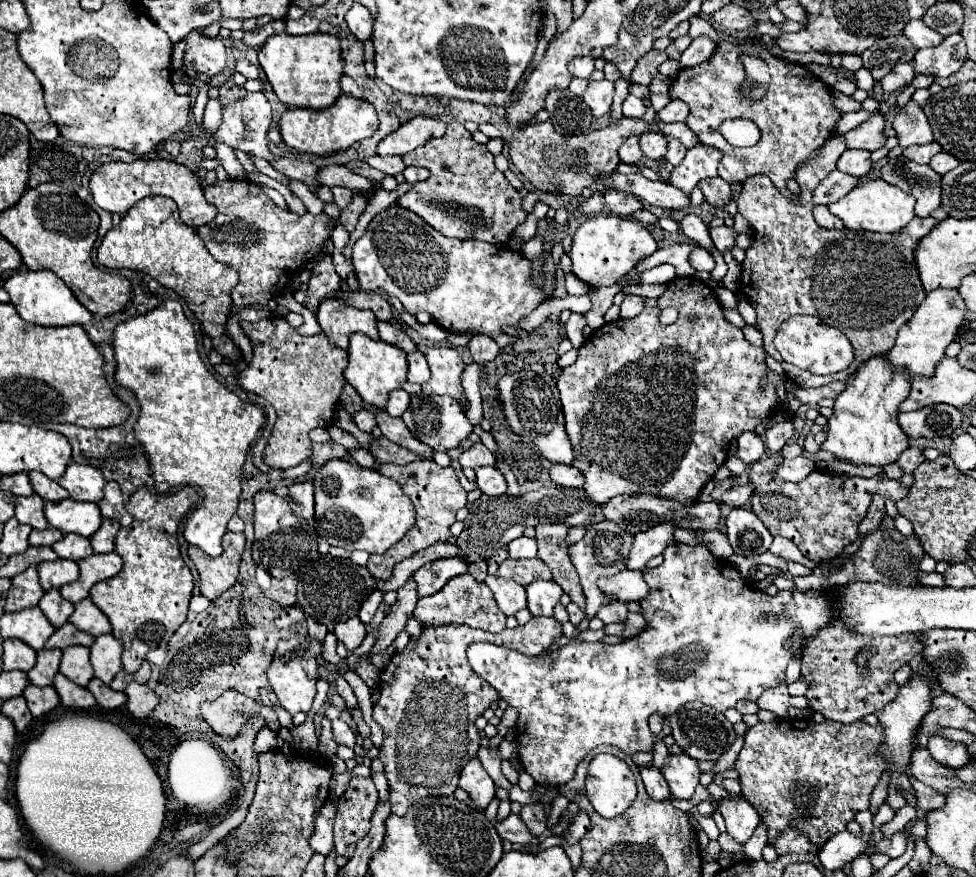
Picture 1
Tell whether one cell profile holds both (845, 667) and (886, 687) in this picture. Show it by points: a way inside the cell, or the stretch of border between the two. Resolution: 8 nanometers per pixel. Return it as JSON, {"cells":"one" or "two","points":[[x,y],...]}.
{"cells":"one","points":[[866,677]]}

